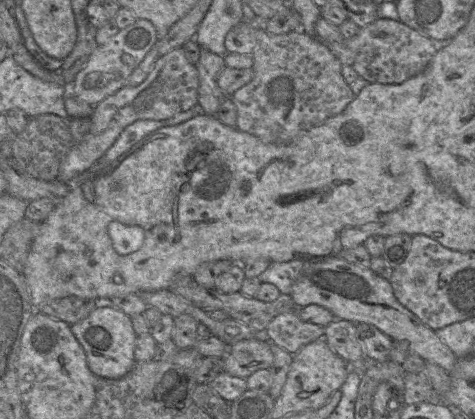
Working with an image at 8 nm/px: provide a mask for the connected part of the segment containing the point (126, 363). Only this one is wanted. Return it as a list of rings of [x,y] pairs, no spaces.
[[[97,306],[85,319],[72,324],[71,331],[81,344],[89,369],[95,376],[119,379],[134,366],[136,333],[131,317],[113,306]]]

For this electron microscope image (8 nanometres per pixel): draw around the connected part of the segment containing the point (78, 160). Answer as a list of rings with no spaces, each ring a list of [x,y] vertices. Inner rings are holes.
[[[181,47],[159,56],[145,80],[137,86],[125,85],[114,94],[94,106],[90,117],[91,126],[85,137],[75,143],[60,164],[58,181],[68,183],[88,170],[113,145],[125,127],[137,120],[166,120],[187,111],[198,104],[199,74],[196,66],[188,61]]]

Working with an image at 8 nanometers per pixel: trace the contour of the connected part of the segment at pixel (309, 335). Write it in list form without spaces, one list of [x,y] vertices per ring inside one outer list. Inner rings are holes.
[[[297,311],[279,314],[265,329],[269,343],[274,343],[291,355],[303,346],[324,339],[325,327],[303,321]]]

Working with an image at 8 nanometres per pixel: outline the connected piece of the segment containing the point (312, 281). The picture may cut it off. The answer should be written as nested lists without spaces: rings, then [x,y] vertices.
[[[340,256],[306,261],[294,281],[290,296],[297,308],[317,304],[329,310],[336,320],[366,323],[378,328],[393,341],[405,343],[425,362],[431,362],[450,373],[458,358],[417,316],[395,297],[390,282],[373,272],[345,261]]]

